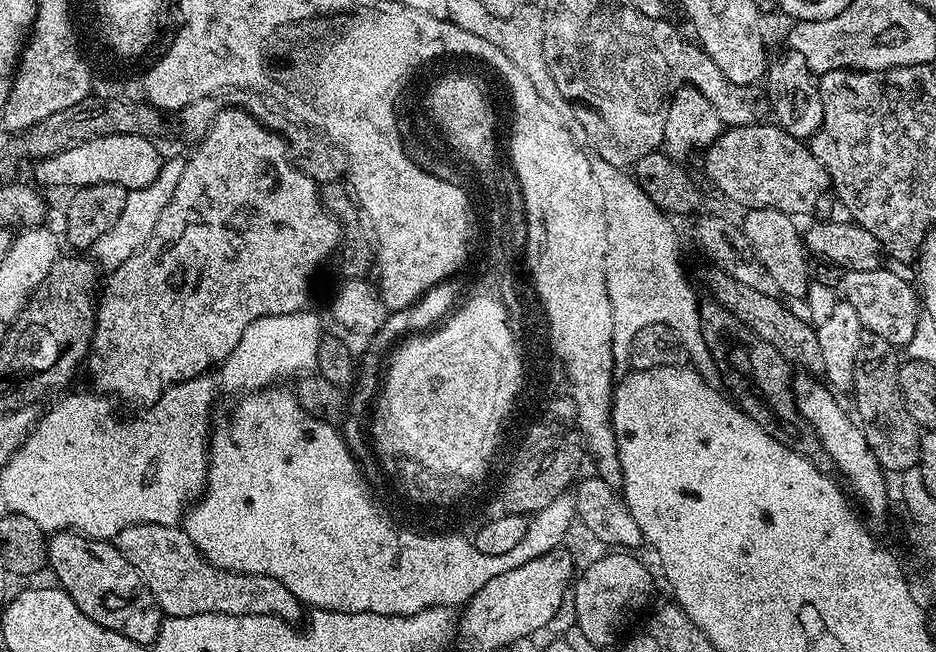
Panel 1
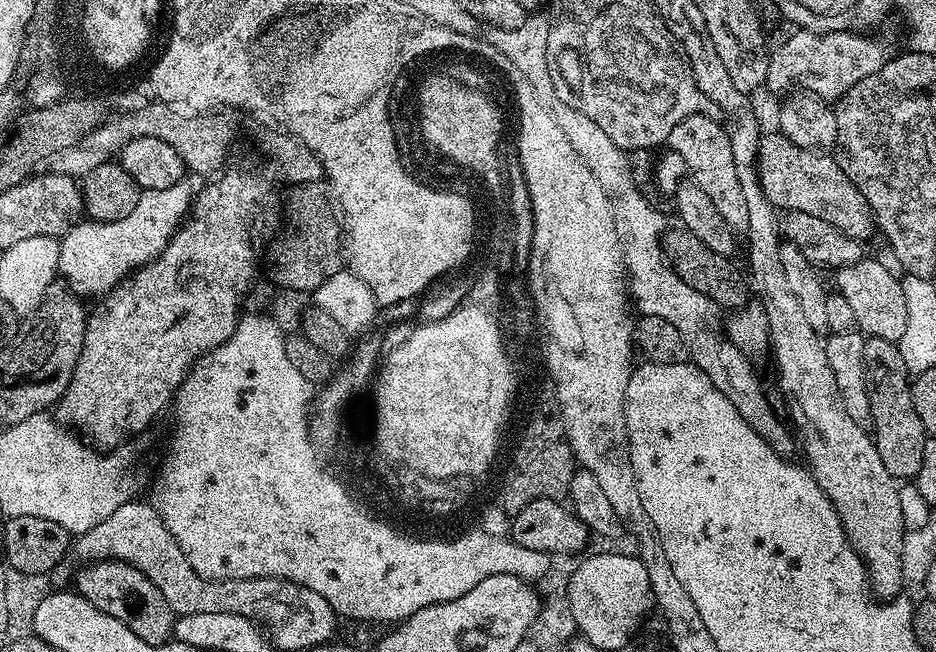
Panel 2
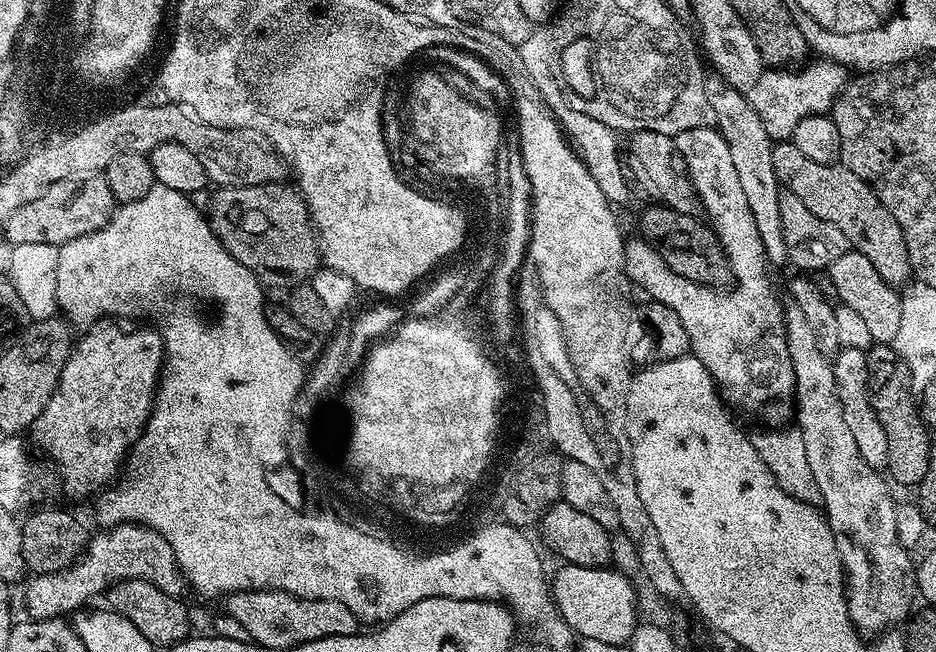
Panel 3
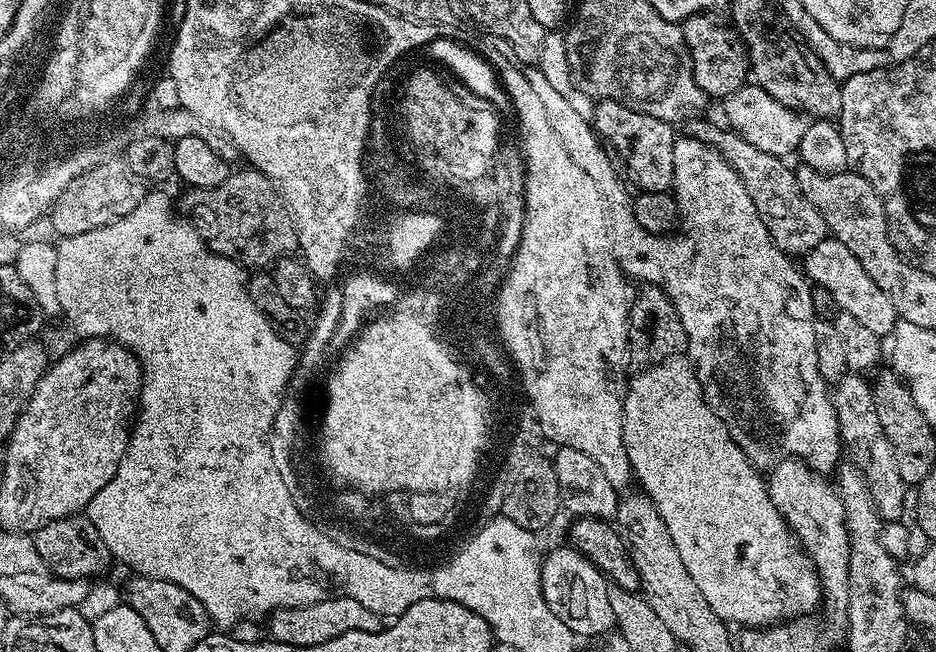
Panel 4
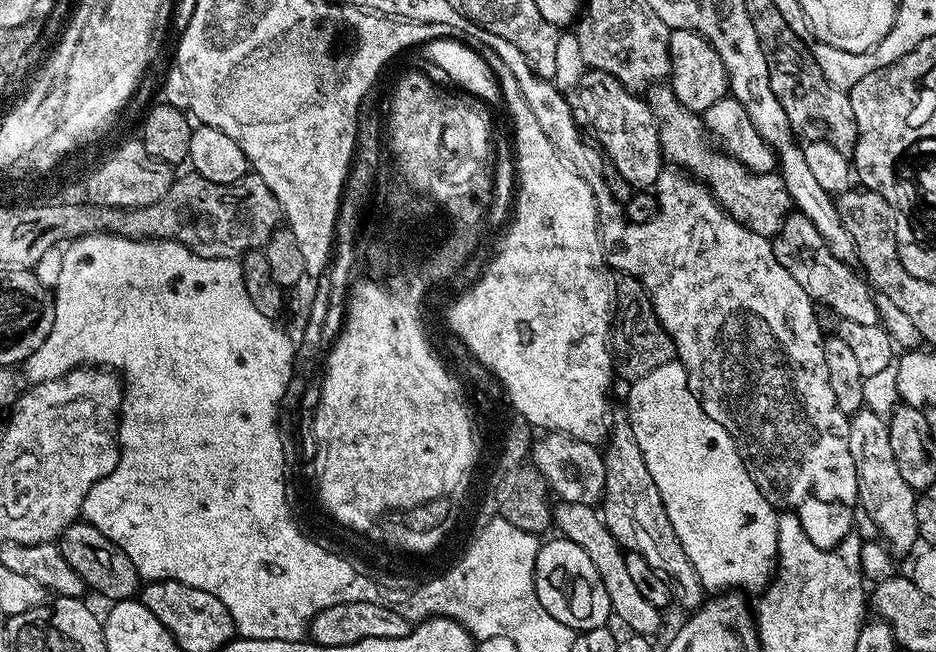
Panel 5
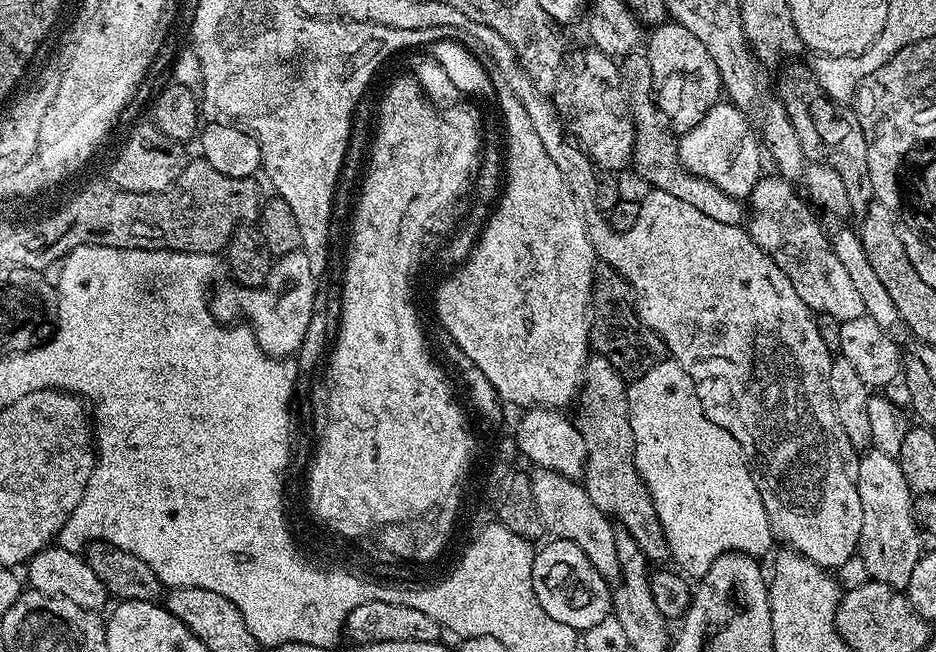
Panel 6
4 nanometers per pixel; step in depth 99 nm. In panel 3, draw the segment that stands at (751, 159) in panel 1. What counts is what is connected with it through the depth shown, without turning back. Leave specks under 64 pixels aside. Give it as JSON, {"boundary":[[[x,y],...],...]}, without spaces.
{"boundary":[[[791,142],[773,143],[772,153],[776,179],[786,182],[787,191],[795,194],[808,207],[810,214],[826,218],[826,222],[838,226],[838,230],[846,234],[849,245],[874,262],[874,270],[882,274],[886,283],[893,286],[908,284],[913,270],[908,264],[904,232],[898,222],[894,222],[894,214],[886,210],[871,184],[858,178],[858,174],[844,167],[843,163],[810,162],[810,158],[806,158],[806,154]]]}

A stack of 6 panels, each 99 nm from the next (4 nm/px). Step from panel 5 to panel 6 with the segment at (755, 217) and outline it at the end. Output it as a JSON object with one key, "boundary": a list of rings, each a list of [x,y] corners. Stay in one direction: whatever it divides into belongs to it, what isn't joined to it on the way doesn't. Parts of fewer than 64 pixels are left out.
{"boundary":[[[637,50],[627,57],[626,64],[632,71],[632,81],[629,84],[627,81],[626,84],[626,99],[636,127],[631,167],[636,168],[637,174],[648,183],[648,186],[674,194],[674,198],[682,198],[682,202],[690,202],[690,206],[694,206],[694,210],[702,210],[702,214],[714,218],[714,222],[743,225],[746,220],[746,208],[739,199],[726,194],[726,190],[714,186],[714,182],[690,174],[682,166],[677,137],[664,117],[660,115],[660,109],[656,107],[652,91],[650,62],[647,55],[643,51]]]}

